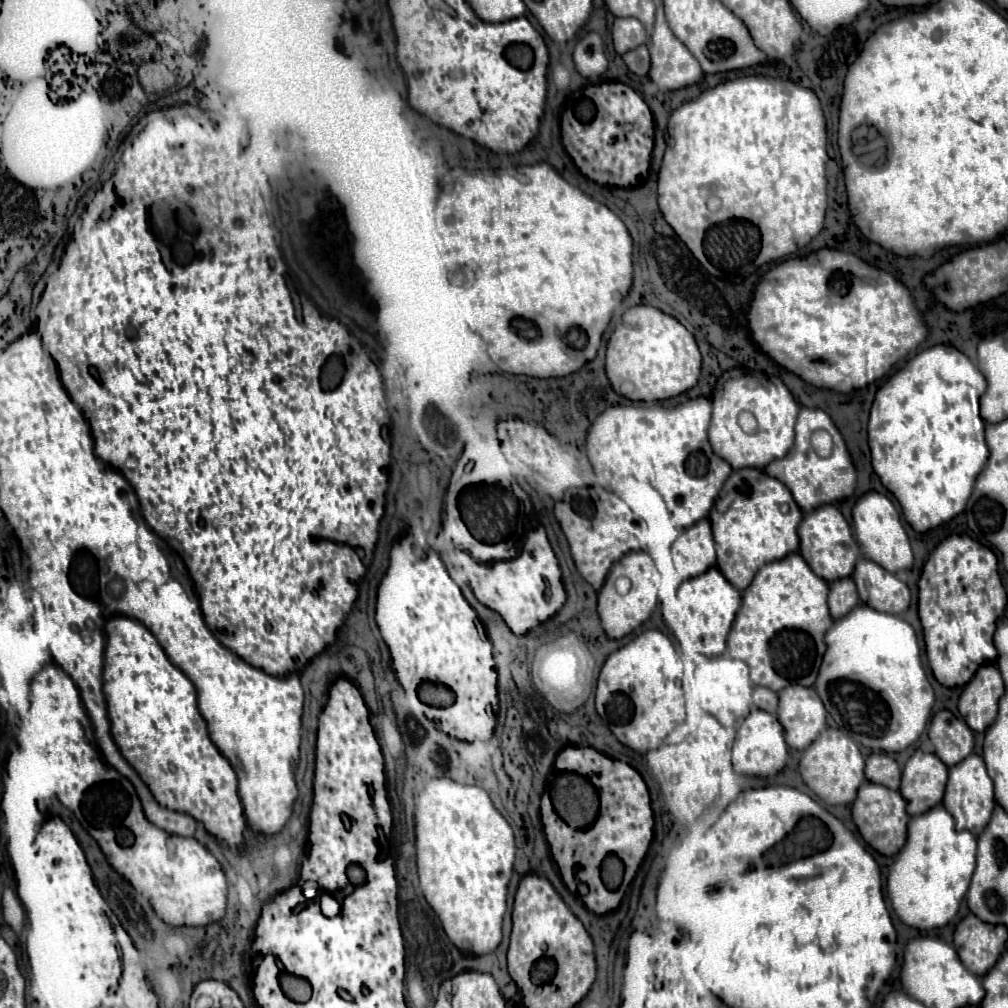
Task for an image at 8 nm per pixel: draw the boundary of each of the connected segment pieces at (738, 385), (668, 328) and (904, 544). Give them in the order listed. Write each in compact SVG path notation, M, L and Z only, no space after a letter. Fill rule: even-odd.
M742 374L738 378L728 378L724 386L712 394L712 422L708 428L708 440L712 450L734 470L748 466L762 470L772 460L784 458L792 448L796 416L798 404L780 378L766 374ZM742 410L756 416L758 428L754 434L746 434L738 426L736 418Z
M632 306L624 312L622 320L616 324L606 350L606 374L610 378L612 388L616 394L626 396L634 402L654 402L678 396L690 390L700 376L700 352L696 346L694 336L670 314L662 314L658 308L652 306Z
M874 490L862 494L852 508L852 524L854 524L856 542L866 558L874 560L888 572L896 572L896 570L904 570L904 568L912 566L912 562L914 562L912 548L910 548L906 530L902 528L898 510L890 502L890 498L886 498L884 494L878 494Z

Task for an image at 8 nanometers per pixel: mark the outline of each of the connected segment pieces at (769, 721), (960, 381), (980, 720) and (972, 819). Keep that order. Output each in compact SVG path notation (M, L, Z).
M758 708L750 710L750 714L736 730L736 738L732 746L734 770L746 776L768 776L768 774L780 772L786 766L786 760L788 760L788 746L784 742L784 732L780 728L776 714L770 714Z
M938 344L908 360L908 364L892 374L876 392L868 420L868 446L872 452L872 466L882 484L900 502L906 522L916 532L936 528L966 508L974 482L988 460L984 420L980 418L978 406L984 390L986 378L968 360L968 356L950 344Z
M986 664L964 686L958 700L958 712L972 730L984 732L996 720L998 700L1004 692L1006 688L998 668L994 664Z
M970 754L962 762L958 762L956 766L950 768L942 806L948 808L948 812L952 812L952 816L956 816L958 828L968 828L974 836L978 836L984 830L984 824L988 824L988 816L992 816L992 808L996 806L996 802L994 802L992 780L986 772L986 764L984 764L982 756Z

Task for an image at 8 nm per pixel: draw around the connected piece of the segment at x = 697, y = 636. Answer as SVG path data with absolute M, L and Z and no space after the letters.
M712 566L704 574L684 580L676 590L674 608L662 614L664 622L674 632L684 652L692 650L696 654L712 658L726 652L726 636L740 608L740 600L742 600L740 592L724 578L724 574L716 566Z

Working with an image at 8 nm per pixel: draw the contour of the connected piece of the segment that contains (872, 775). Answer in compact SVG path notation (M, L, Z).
M872 754L866 758L866 780L882 784L890 790L900 788L900 768L896 760L886 754Z

